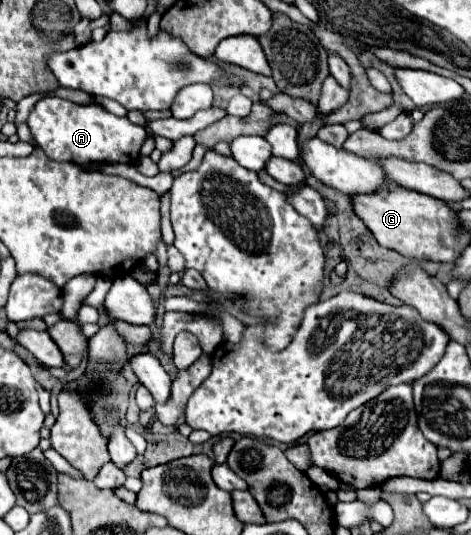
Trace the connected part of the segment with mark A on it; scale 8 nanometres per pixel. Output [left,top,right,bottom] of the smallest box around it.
[27,95,147,165]

